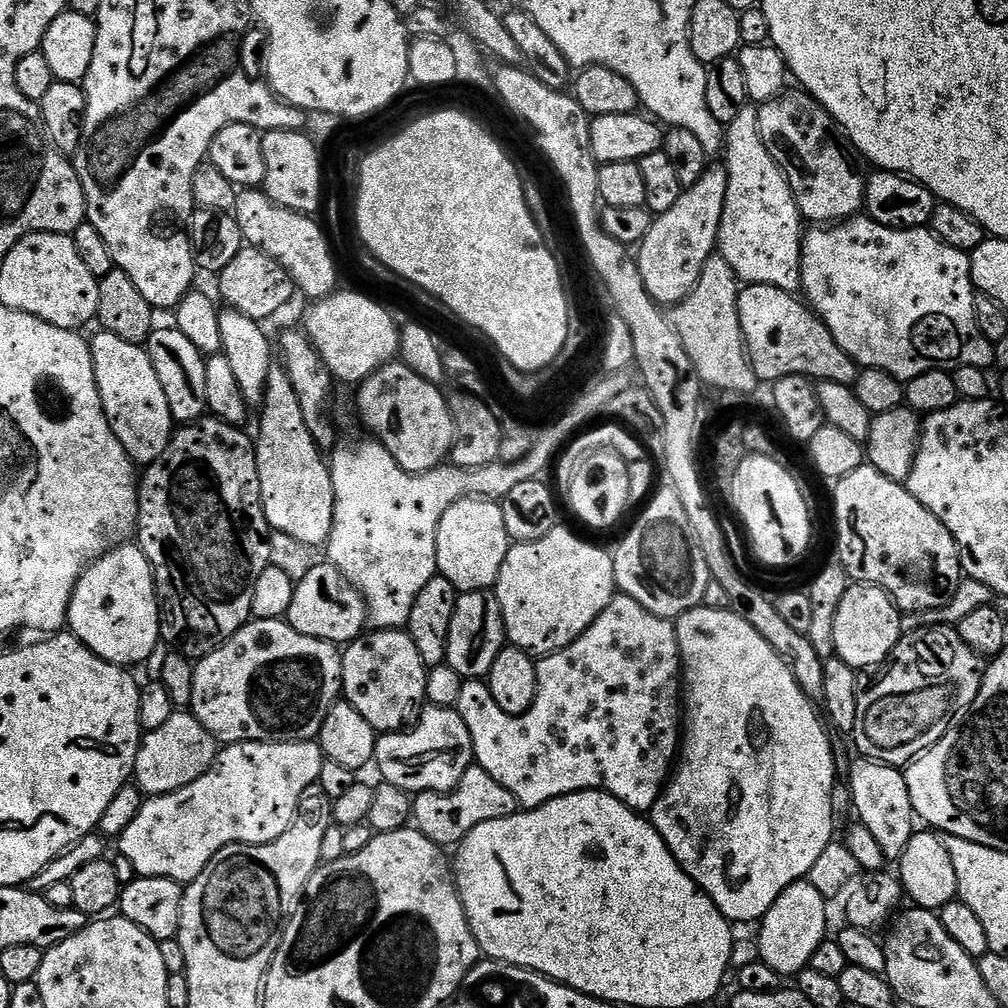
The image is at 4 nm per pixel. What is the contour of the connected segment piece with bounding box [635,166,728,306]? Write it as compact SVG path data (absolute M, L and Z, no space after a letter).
M710 166L702 174L702 178L698 178L698 182L694 182L694 186L684 190L684 193L678 198L678 202L674 202L671 210L666 210L666 214L653 219L646 238L640 241L638 251L635 253L636 265L640 268L642 282L646 282L646 290L652 295L652 299L657 304L675 306L681 300L686 299L694 290L694 286L704 269L704 263L717 251L722 210L726 206L727 185L727 167L716 168L716 166Z

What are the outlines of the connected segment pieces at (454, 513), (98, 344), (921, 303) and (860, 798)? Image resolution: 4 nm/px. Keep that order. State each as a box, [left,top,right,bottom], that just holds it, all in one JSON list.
[[436,496,509,593],[90,330,174,466],[800,214,996,382],[848,758,914,858]]

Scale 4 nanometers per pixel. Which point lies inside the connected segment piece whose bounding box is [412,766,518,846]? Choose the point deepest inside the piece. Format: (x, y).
(445, 817)

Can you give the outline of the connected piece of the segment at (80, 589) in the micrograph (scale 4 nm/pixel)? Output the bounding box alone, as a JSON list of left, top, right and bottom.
[68,543,160,666]

